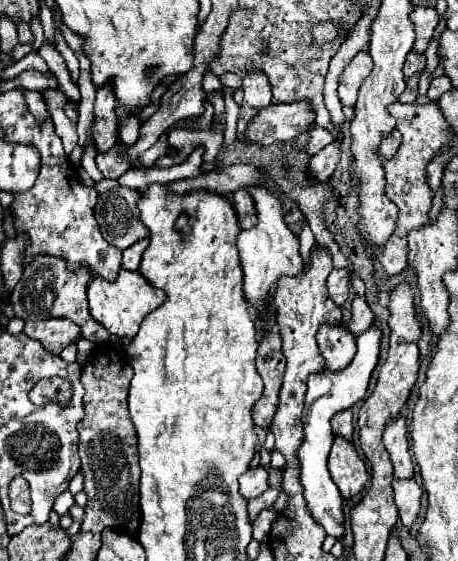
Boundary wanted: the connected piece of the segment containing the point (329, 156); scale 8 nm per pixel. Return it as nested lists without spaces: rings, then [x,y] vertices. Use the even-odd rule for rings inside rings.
[[[335,140],[309,160],[309,170],[317,180],[329,180],[341,160],[341,142]]]

